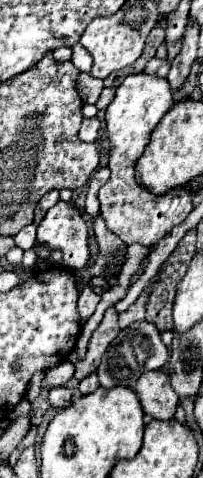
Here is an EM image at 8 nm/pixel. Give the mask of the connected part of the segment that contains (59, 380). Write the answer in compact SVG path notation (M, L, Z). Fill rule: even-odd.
M64 360L58 366L50 368L42 380L42 388L46 386L66 386L70 380L74 380L74 364Z

